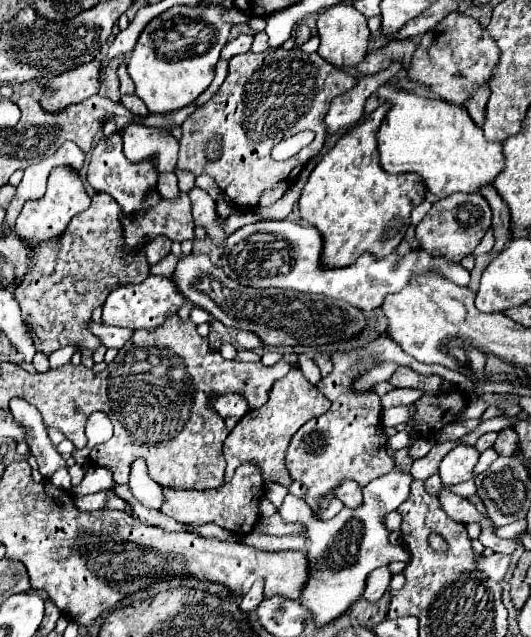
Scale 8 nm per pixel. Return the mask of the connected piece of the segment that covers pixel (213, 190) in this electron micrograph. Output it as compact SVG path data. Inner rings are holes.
M202 174L196 177L195 186L208 192L214 200L217 200L220 192L221 194L223 193L214 179L206 174Z

